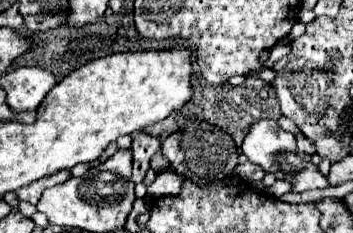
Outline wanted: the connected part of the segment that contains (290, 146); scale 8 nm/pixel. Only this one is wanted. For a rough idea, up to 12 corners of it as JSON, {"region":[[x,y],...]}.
{"region":[[259,120],[241,150],[291,192],[325,188],[295,136]]}

